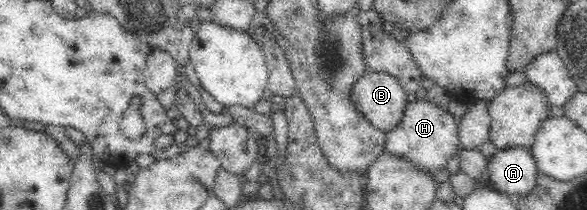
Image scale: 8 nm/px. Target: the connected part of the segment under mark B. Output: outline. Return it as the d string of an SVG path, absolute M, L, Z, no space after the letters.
M367 70L353 83L350 99L357 110L382 131L392 131L400 123L407 93L392 75Z

